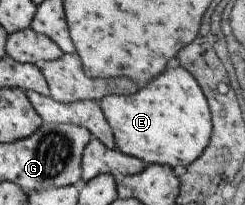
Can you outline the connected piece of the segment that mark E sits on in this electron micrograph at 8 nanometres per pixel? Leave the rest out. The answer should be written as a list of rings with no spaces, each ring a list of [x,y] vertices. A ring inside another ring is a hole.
[[[181,65],[165,69],[131,95],[106,95],[99,102],[114,133],[116,149],[145,163],[187,167],[209,143],[213,122],[208,101],[193,74]]]

